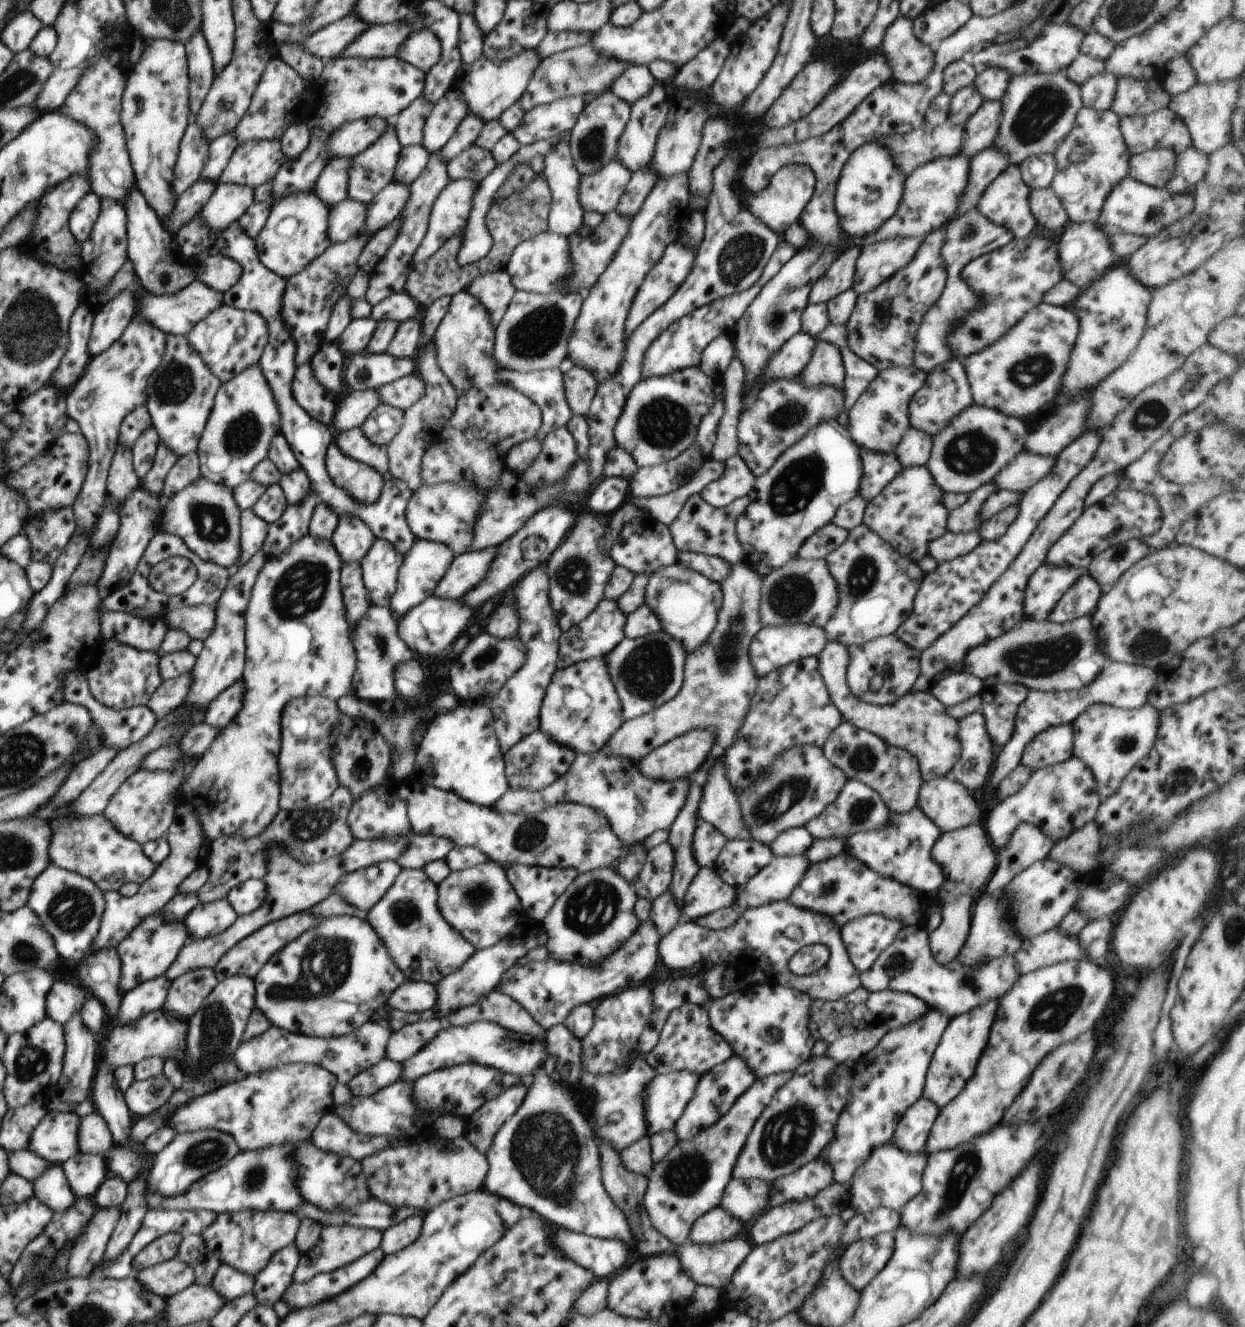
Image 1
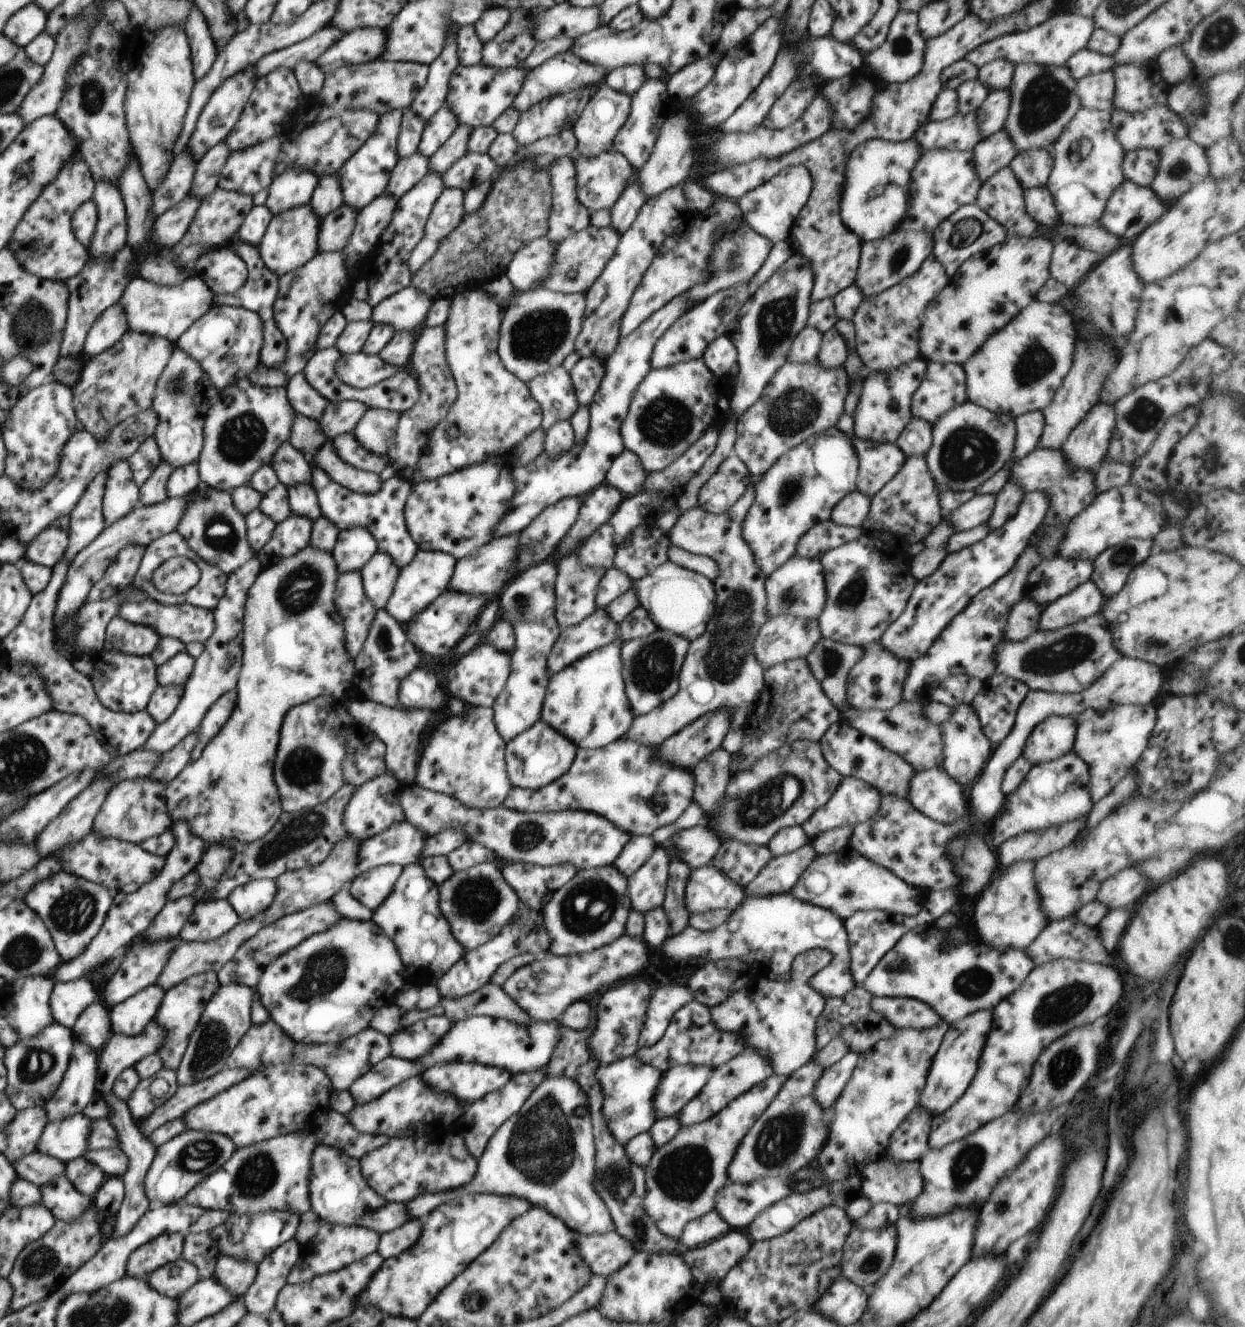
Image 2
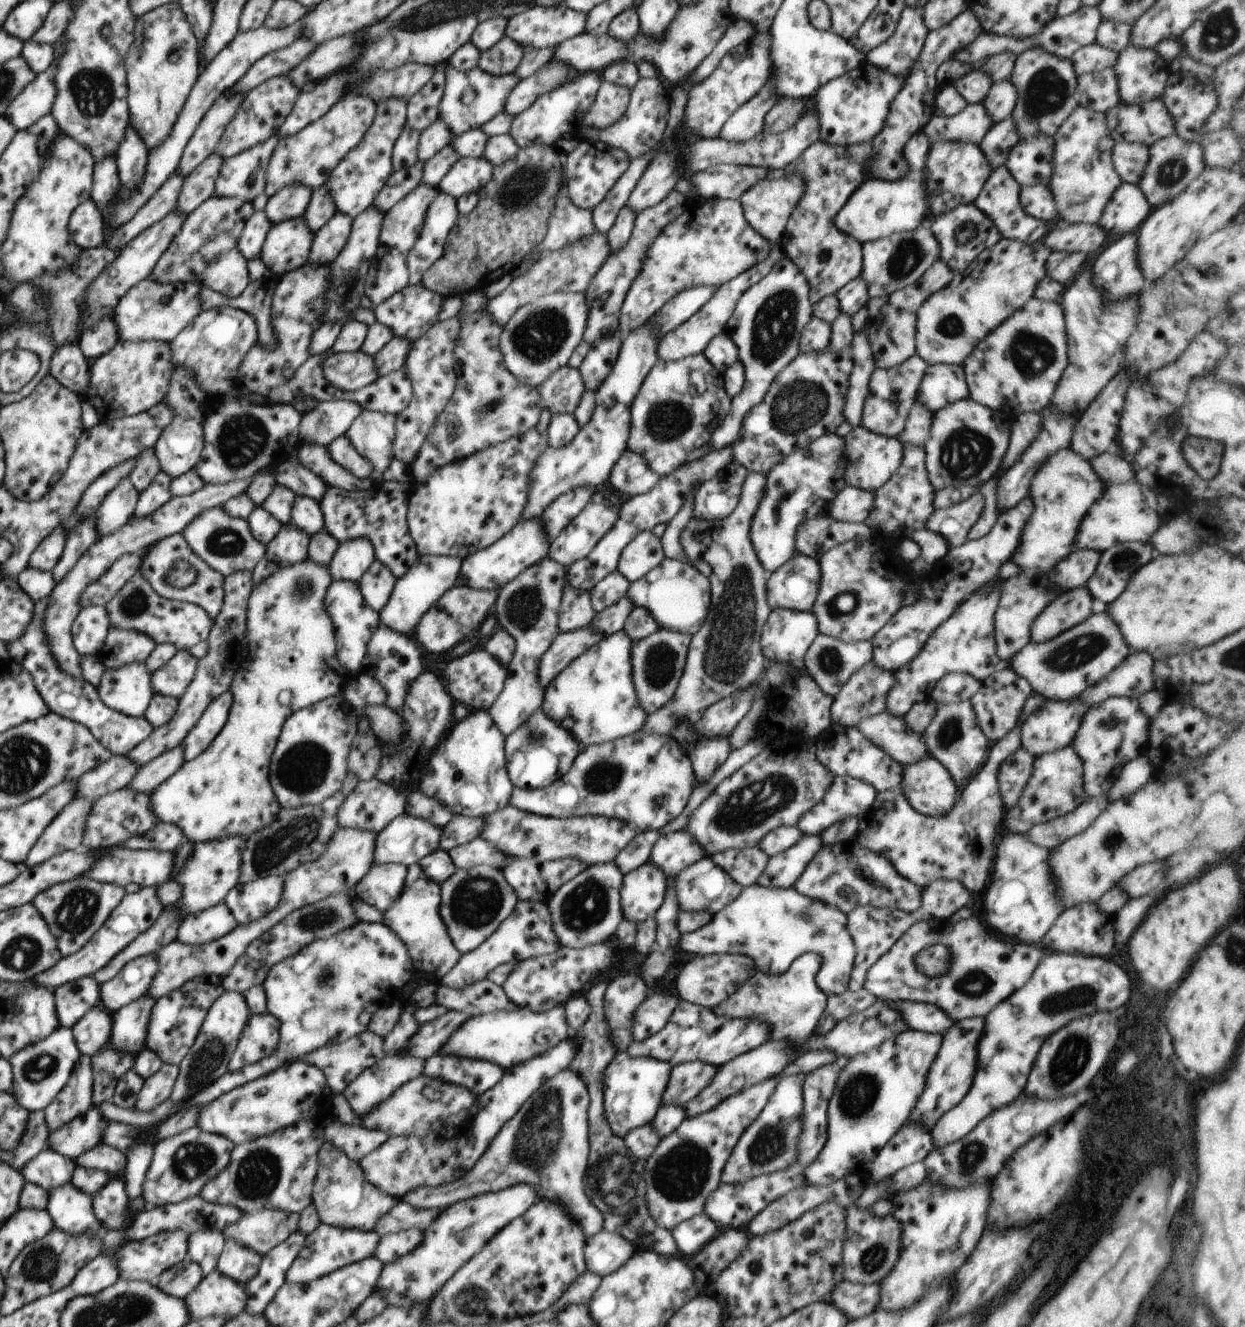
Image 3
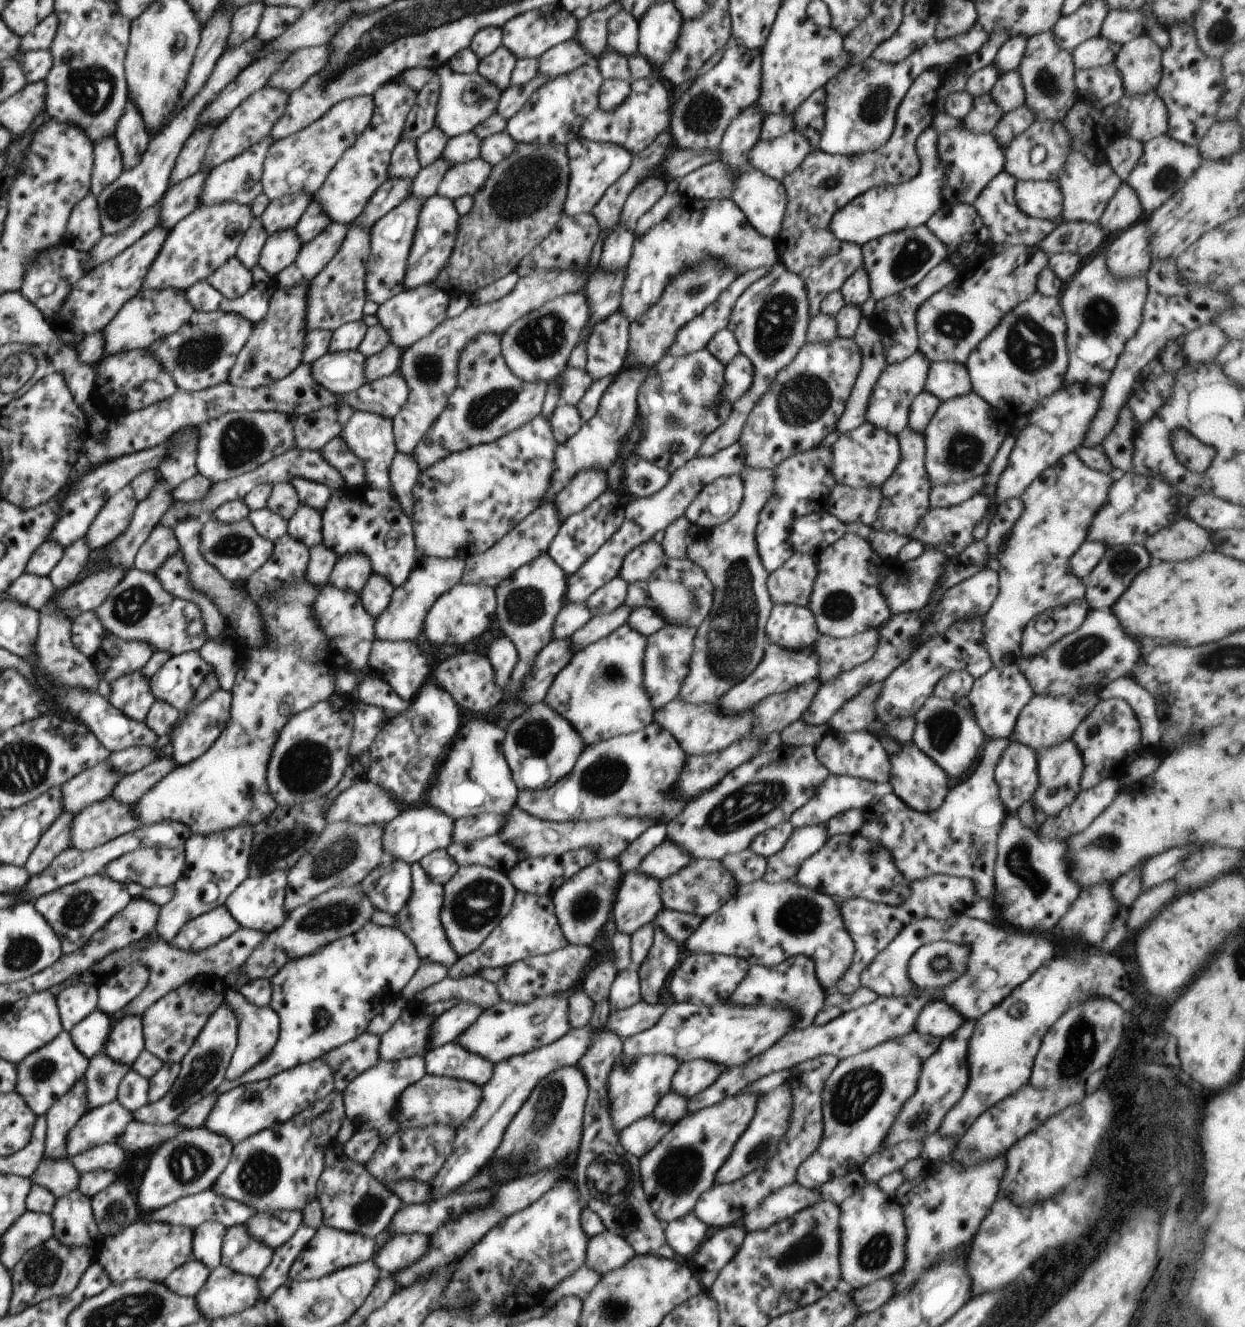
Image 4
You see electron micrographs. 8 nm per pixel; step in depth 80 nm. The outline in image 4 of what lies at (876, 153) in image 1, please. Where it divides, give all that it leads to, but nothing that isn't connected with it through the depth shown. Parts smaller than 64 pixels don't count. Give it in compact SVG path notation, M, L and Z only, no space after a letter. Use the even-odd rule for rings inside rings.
M934 126L928 127L918 135L915 142L915 151L920 170L918 170L916 178L912 178L910 182L903 182L900 186L892 186L892 190L882 190L882 192L868 190L863 192L853 198L848 206L838 210L829 224L834 236L843 241L862 246L881 236L926 224L926 220L942 204L942 190L940 188L944 184L944 176L942 176L940 160L938 160L938 154L936 154L938 137Z

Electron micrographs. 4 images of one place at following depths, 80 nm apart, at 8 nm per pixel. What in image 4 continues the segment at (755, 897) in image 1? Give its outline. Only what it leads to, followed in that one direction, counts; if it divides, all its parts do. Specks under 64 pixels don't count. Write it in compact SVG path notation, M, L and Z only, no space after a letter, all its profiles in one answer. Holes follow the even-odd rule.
M824 825L795 829L784 848L767 858L767 869L761 880L769 883L794 880L802 864L816 854L828 839Z

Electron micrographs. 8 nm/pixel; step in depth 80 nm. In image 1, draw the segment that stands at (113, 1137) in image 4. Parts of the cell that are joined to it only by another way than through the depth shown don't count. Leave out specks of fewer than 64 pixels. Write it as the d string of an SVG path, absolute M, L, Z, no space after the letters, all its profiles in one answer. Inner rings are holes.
M48 1110L32 1129L28 1149L50 1164L62 1165L79 1152L79 1118L76 1113Z

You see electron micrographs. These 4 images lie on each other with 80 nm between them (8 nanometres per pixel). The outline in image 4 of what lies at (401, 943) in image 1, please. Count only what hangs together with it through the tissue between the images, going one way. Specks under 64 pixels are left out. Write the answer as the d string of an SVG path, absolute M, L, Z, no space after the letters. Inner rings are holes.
M420 863L411 865L412 890L410 901L399 910L395 916L395 926L403 932L414 945L420 960L423 963L437 962L450 968L458 959L458 953L452 948L441 923L440 911L443 905L443 885L434 882Z

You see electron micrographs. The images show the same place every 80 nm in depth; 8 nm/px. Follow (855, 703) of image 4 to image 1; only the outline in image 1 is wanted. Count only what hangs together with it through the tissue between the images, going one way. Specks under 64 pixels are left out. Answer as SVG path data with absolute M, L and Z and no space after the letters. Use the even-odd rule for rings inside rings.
M894 633L846 648L850 655L847 683L851 693L860 701L879 705L892 704L909 693L920 676L921 652L900 640Z

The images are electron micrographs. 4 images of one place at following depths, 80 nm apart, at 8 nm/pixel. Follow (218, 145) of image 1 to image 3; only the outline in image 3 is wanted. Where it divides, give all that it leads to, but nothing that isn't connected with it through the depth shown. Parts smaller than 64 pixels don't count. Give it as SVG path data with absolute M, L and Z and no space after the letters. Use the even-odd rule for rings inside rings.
M212 153L186 176L176 209L188 216L207 198L212 197L222 165L223 158L218 153Z

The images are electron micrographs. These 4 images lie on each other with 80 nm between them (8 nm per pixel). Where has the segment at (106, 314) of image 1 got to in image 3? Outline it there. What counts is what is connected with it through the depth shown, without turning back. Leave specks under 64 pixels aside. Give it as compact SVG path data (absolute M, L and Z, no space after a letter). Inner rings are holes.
M100 317L91 329L86 329L80 338L80 348L84 356L94 362L108 352L119 341L119 330L112 317Z

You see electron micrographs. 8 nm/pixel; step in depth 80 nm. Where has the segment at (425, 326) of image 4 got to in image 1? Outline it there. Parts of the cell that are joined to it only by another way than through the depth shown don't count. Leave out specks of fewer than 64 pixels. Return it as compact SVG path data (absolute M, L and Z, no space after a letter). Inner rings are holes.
M406 291L391 294L371 307L371 317L376 322L394 319L400 324L410 317L422 316L422 313L421 306Z

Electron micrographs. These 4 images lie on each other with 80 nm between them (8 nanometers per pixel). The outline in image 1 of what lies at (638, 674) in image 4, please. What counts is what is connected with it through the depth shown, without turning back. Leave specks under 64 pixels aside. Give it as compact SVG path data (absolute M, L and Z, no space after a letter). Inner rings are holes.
M606 656L577 662L572 666L556 669L540 710L540 730L562 746L570 746L577 754L600 751L614 731L624 722L621 702L609 674Z

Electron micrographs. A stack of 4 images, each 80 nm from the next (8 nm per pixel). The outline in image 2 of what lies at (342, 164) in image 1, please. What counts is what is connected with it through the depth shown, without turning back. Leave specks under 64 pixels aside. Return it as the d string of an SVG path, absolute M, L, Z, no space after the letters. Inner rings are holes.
M338 173L324 175L317 182L310 204L320 220L340 208L343 205L341 176Z

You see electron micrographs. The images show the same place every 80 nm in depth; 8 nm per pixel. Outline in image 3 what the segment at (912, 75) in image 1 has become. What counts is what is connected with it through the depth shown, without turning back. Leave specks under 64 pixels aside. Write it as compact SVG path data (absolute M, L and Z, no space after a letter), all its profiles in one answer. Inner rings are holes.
M904 7L894 32L882 44L866 53L865 60L872 62L872 66L876 66L888 74L906 77L912 70L918 68L919 54L929 32L923 23L922 9Z

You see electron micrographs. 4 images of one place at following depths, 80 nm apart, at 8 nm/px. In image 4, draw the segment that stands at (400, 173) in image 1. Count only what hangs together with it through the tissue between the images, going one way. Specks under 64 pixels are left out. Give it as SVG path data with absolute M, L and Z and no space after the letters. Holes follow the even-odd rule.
M389 178L374 191L363 213L348 228L352 225L372 228L377 220L411 194L412 185L413 180L409 178Z

